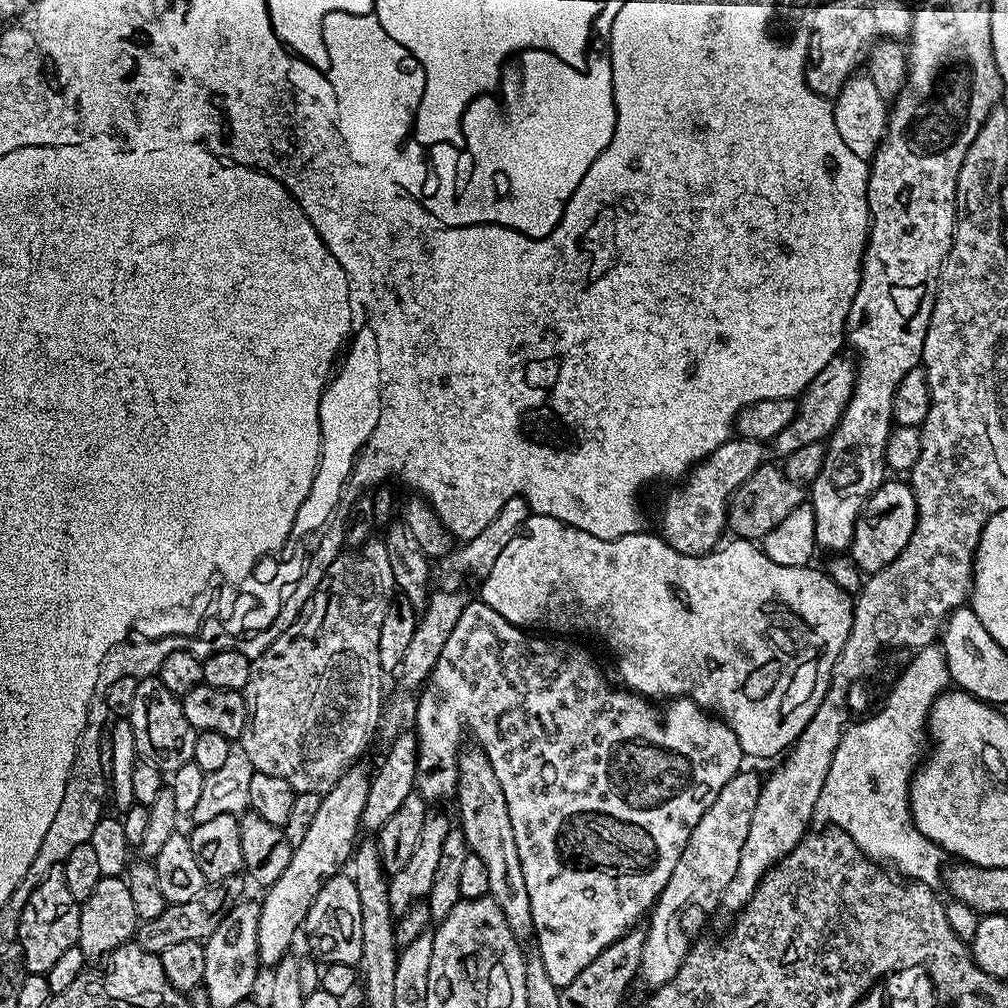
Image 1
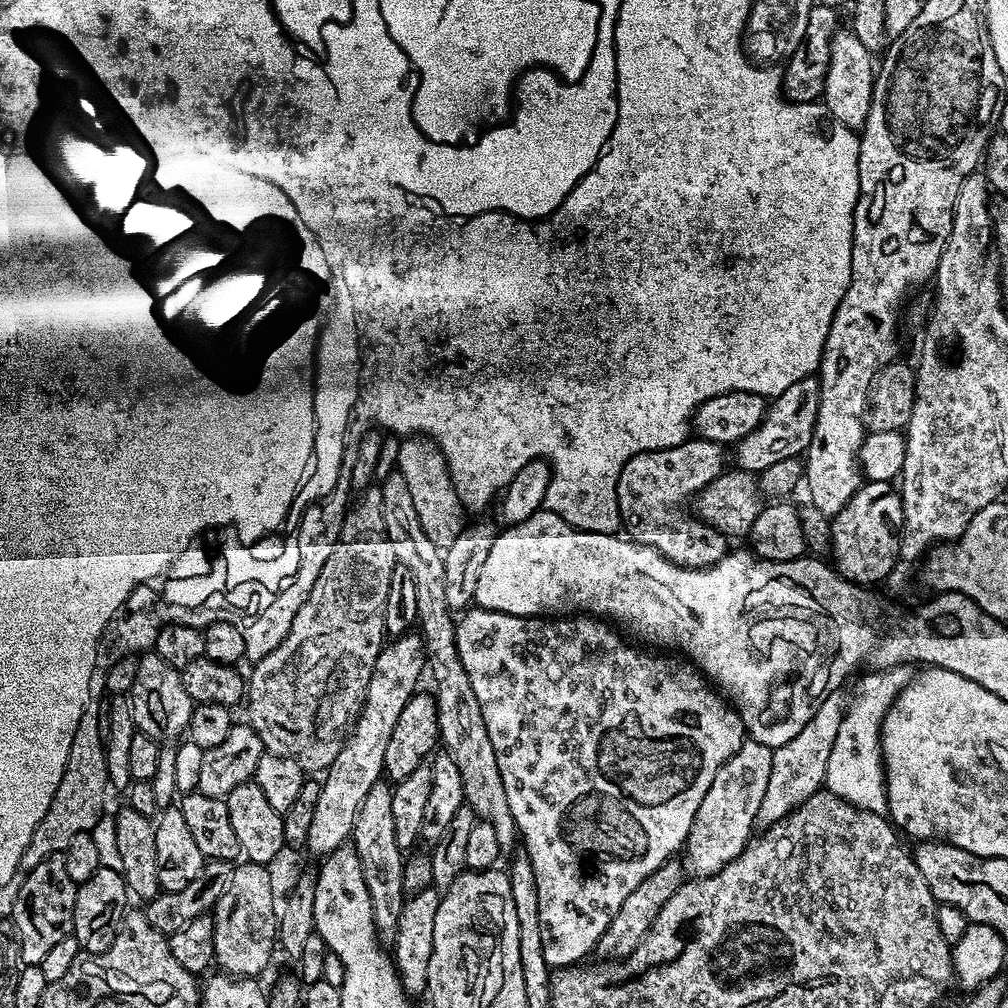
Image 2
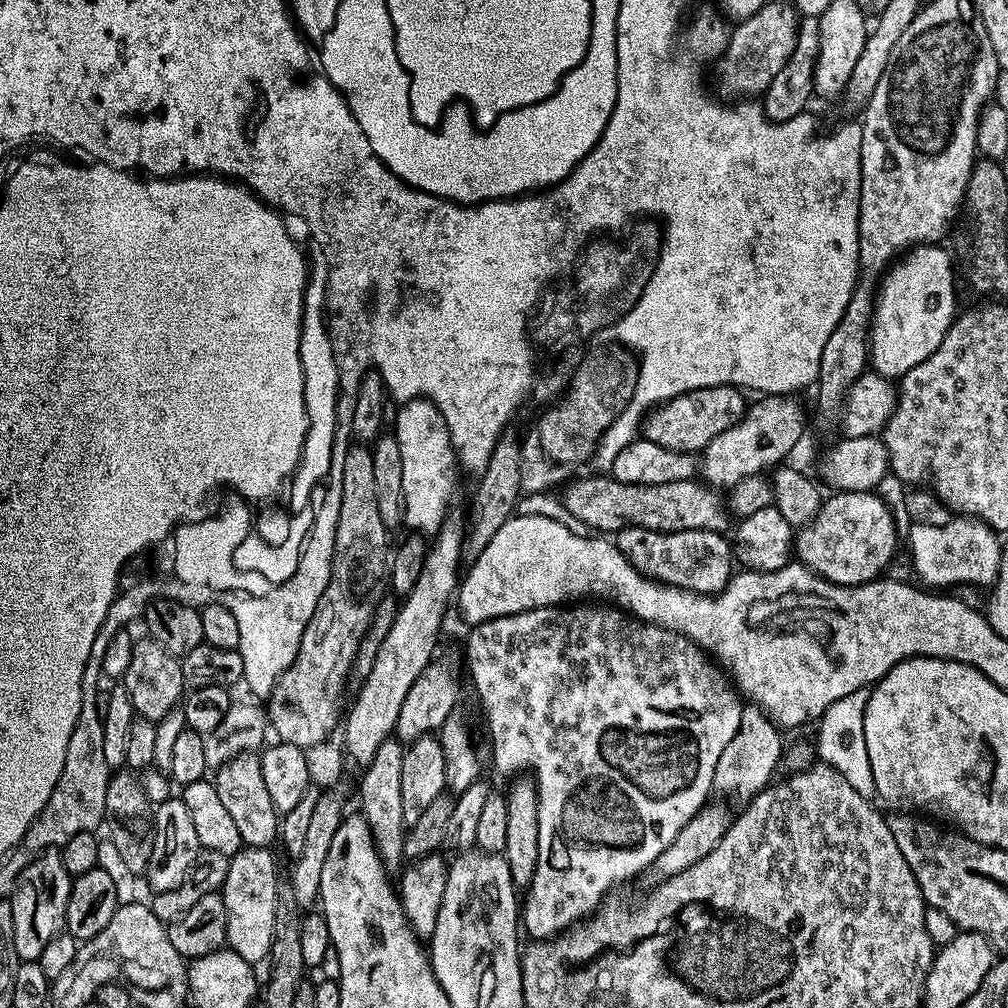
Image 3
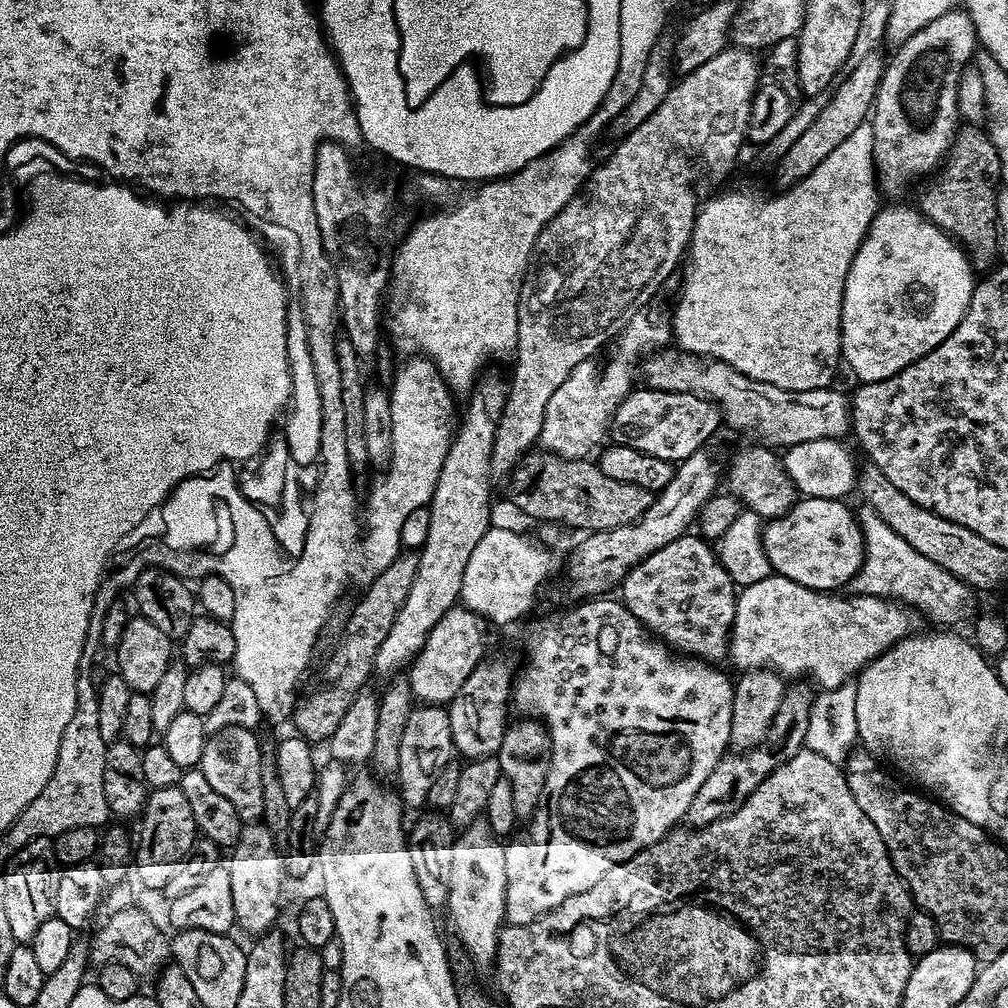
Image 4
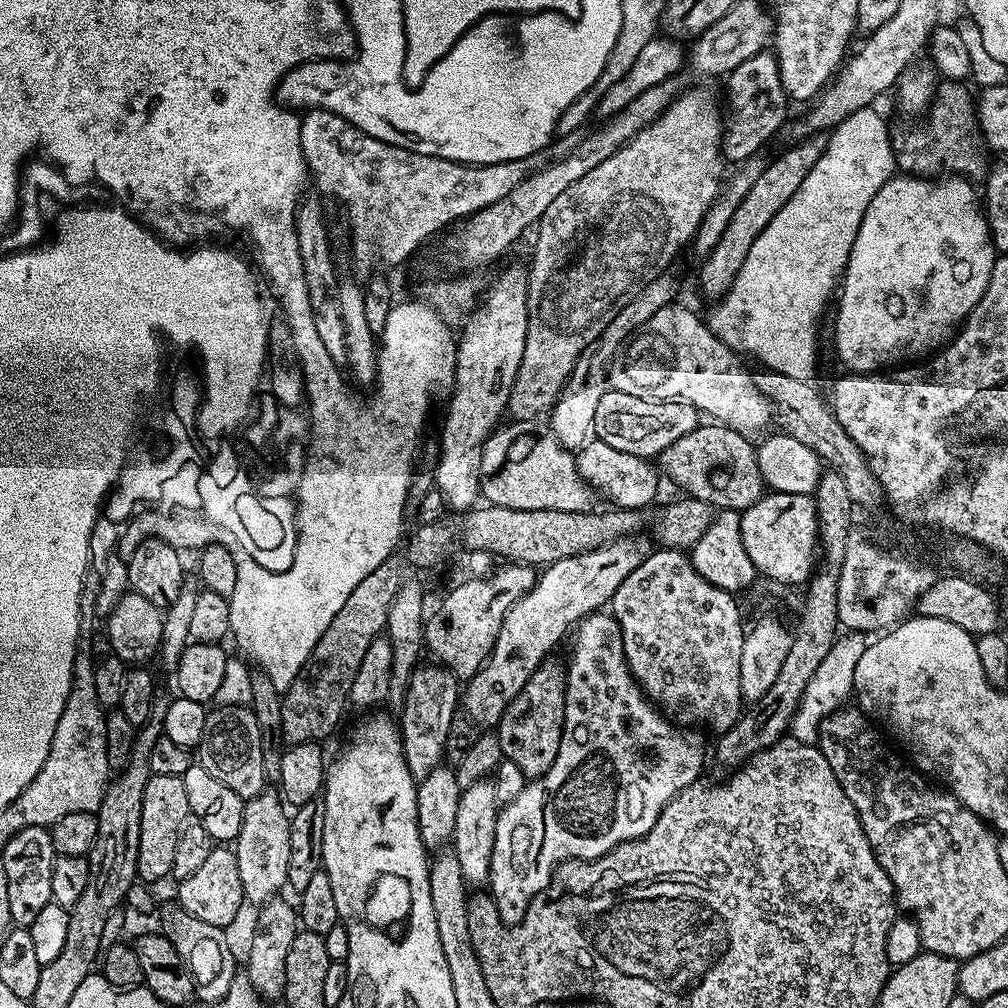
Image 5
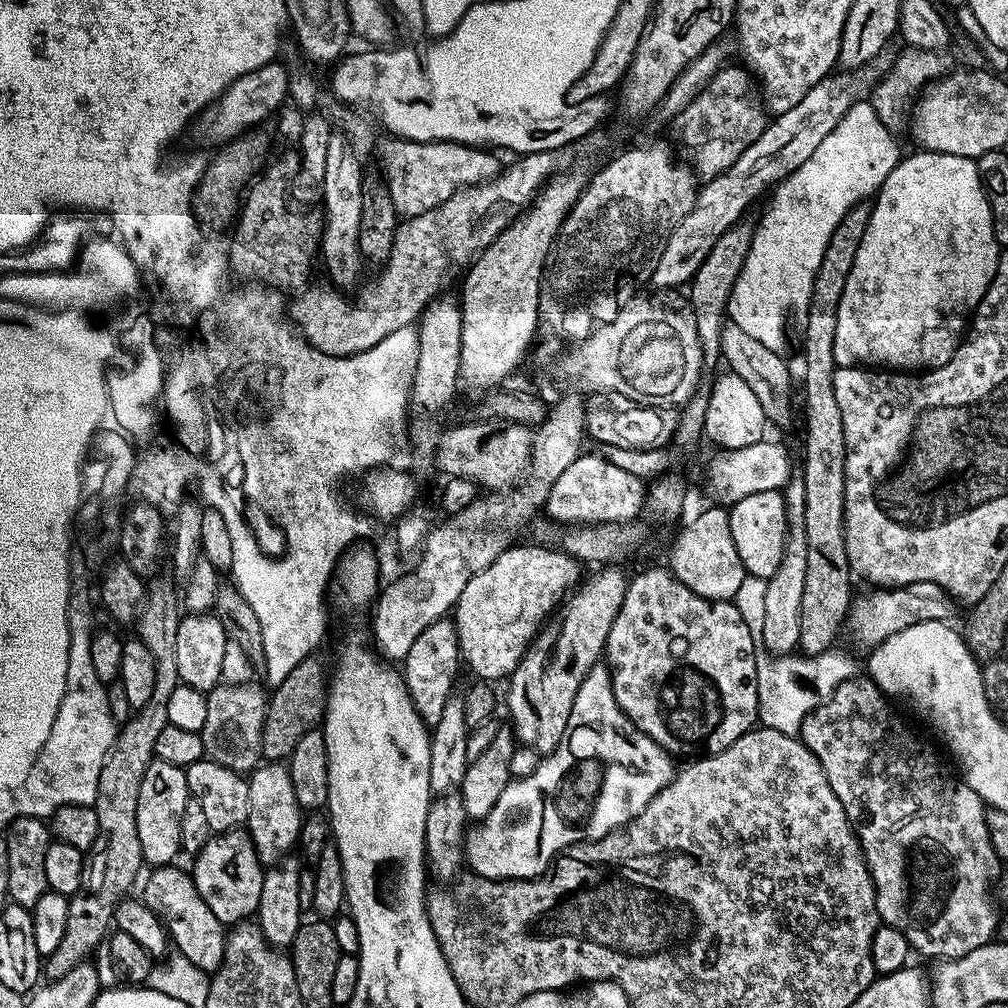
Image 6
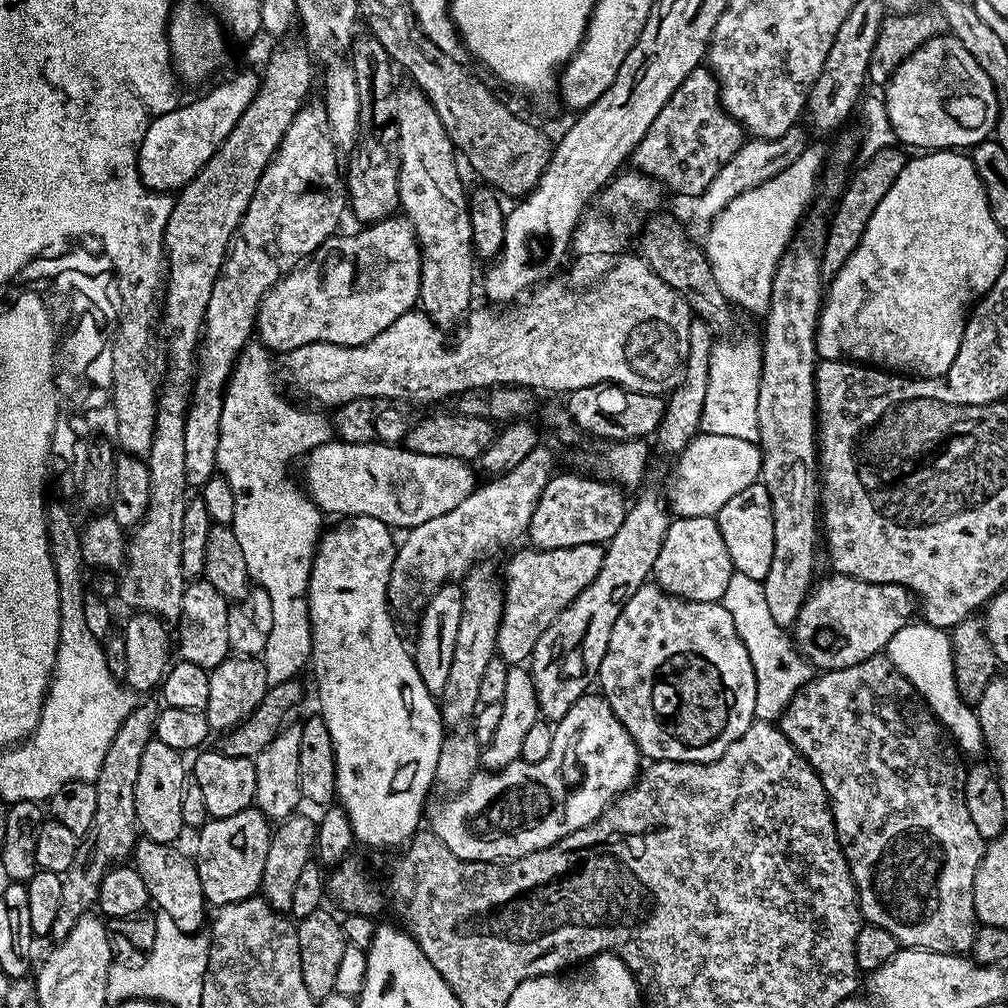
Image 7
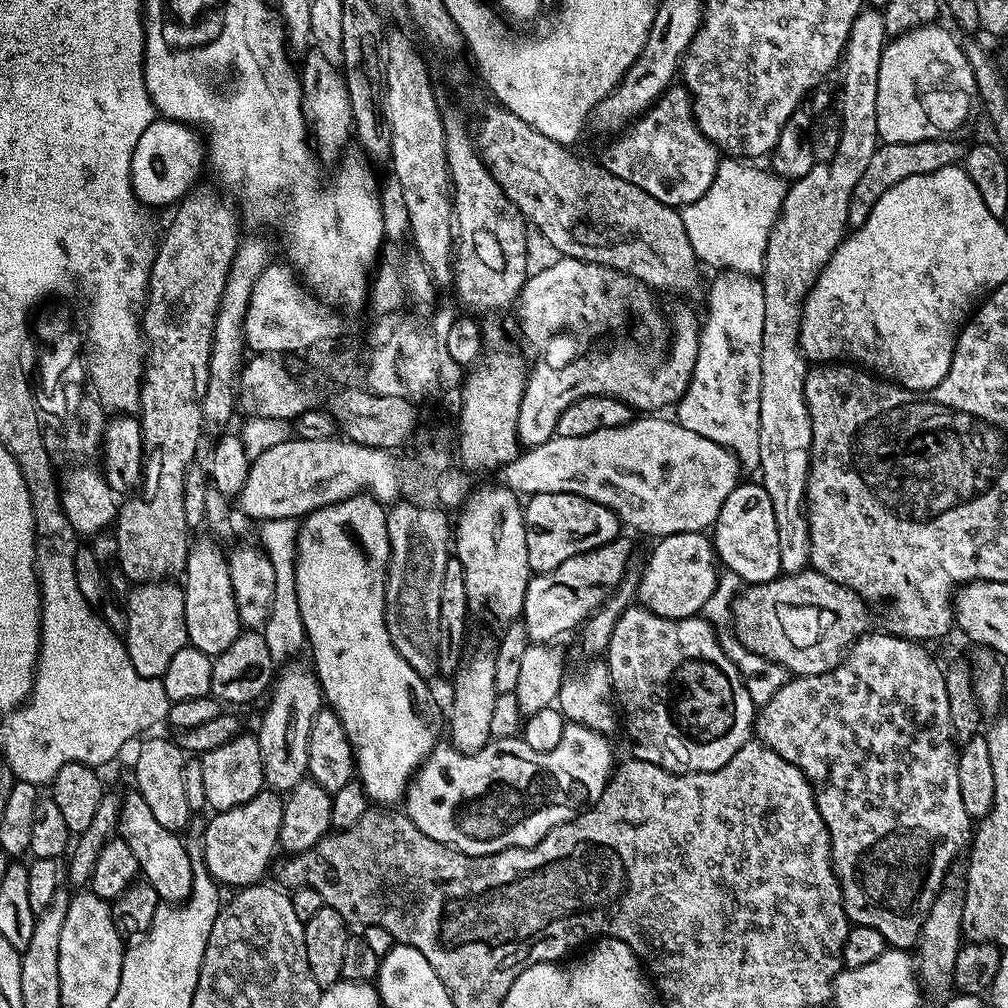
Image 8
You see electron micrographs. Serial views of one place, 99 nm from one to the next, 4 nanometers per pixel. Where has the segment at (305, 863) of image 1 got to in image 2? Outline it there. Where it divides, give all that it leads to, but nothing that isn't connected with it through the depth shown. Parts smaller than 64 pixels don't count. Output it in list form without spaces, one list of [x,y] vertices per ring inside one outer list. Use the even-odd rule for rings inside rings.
[[[419,635],[395,637],[381,648],[378,662],[374,662],[374,674],[370,674],[370,686],[366,690],[362,710],[342,750],[338,750],[338,758],[334,758],[332,765],[326,769],[321,783],[321,793],[314,809],[314,818],[311,819],[306,847],[316,858],[329,856],[334,850],[349,843],[360,804],[374,785],[381,783],[384,776],[386,746],[390,742],[390,734],[394,734],[398,714],[402,714],[402,706],[406,706],[408,699],[416,695],[416,683],[425,672],[424,641]]]

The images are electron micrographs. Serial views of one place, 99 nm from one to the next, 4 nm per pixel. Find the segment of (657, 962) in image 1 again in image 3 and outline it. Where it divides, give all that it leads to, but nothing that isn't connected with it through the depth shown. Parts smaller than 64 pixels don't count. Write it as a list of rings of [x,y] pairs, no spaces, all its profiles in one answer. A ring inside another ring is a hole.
[[[755,706],[741,707],[738,730],[734,738],[730,738],[726,750],[722,750],[721,756],[718,757],[718,766],[714,766],[712,792],[728,802],[747,802],[755,798],[759,792],[763,792],[773,783],[772,775],[776,772],[776,764],[778,768],[782,760],[780,736],[781,729],[773,724],[768,713]]]

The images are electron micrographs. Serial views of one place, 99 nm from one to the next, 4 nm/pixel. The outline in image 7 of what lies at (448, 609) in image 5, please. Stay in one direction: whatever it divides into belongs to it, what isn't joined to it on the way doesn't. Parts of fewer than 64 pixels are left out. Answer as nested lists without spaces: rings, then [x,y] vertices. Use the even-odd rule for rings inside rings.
[[[600,544],[576,545],[569,548],[545,548],[528,546],[508,564],[502,575],[504,593],[504,614],[500,619],[500,629],[496,639],[498,656],[509,666],[520,666],[531,657],[538,638],[550,626],[550,622],[602,570],[604,548]]]

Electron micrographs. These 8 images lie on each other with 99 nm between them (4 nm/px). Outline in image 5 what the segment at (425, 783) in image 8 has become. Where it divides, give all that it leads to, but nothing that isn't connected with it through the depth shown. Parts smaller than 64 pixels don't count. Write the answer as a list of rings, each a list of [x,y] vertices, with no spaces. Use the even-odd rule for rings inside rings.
[[[601,610],[584,617],[574,629],[575,636],[576,641],[572,644],[572,653],[569,654],[568,660],[566,659],[564,733],[558,746],[558,758],[554,758],[554,766],[550,766],[550,770],[546,770],[544,776],[525,783],[522,794],[518,794],[518,798],[514,798],[514,802],[503,805],[496,815],[494,854],[490,854],[490,874],[487,887],[490,889],[490,895],[504,924],[520,924],[522,922],[532,899],[538,893],[548,889],[548,883],[552,880],[552,873],[555,872],[558,864],[564,863],[565,860],[596,860],[600,856],[605,856],[610,850],[614,850],[619,844],[624,844],[627,840],[636,840],[640,836],[645,836],[654,826],[654,822],[658,822],[658,814],[662,814],[664,807],[683,788],[688,788],[701,779],[700,771],[704,768],[704,748],[696,741],[696,736],[692,733],[695,731],[685,730],[661,714],[656,705],[644,695],[644,691],[641,690],[635,678],[632,677],[632,671],[628,669],[626,654],[622,646],[622,630],[611,611]]]

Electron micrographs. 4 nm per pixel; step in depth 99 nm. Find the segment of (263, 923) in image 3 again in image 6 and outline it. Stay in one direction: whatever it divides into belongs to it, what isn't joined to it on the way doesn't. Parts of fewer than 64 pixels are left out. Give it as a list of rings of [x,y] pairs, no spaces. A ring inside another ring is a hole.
[[[264,762],[247,777],[250,790],[246,831],[254,842],[254,850],[265,866],[279,865],[297,847],[300,839],[302,809],[294,798],[294,782],[290,782],[288,765],[284,762]]]

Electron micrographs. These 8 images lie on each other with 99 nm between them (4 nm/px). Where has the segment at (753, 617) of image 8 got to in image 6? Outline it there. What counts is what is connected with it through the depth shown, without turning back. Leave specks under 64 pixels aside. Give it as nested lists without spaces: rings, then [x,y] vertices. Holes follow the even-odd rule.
[[[910,582],[885,587],[883,590],[870,590],[865,596],[857,595],[848,609],[846,628],[852,631],[853,649],[871,650],[878,647],[886,638],[906,630],[906,626],[918,626],[918,622],[931,620],[951,621],[954,601],[952,595],[934,582]]]

